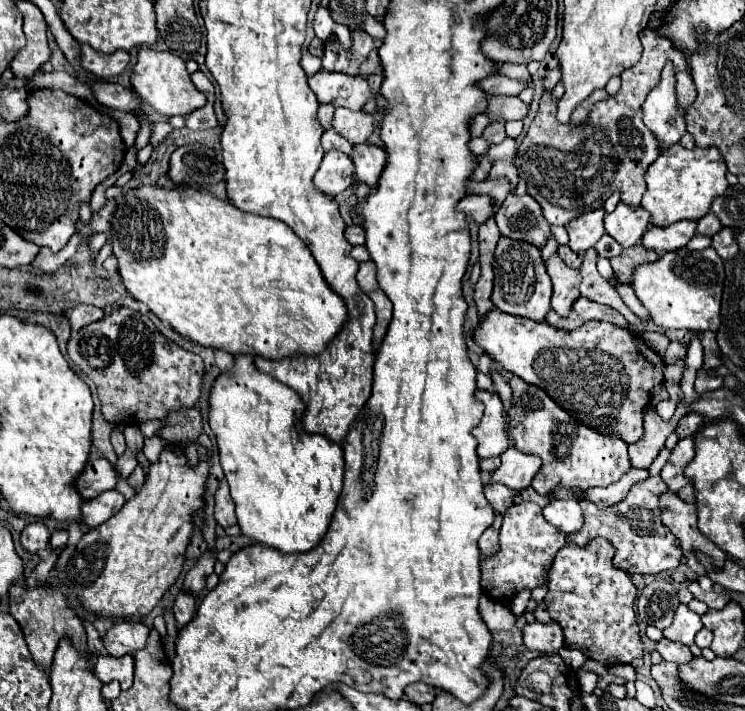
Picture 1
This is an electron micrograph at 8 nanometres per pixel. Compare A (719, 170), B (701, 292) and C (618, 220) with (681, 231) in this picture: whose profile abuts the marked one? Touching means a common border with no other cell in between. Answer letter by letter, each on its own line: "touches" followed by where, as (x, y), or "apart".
A: touches (672, 223)
B: touches (672, 250)
C: touches (643, 233)

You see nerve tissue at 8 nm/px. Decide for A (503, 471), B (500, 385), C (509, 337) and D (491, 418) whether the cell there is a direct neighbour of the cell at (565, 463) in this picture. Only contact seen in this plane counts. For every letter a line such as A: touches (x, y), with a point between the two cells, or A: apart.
A: touches (530, 455)
B: touches (511, 396)
C: touches (567, 411)
D: touches (505, 428)

